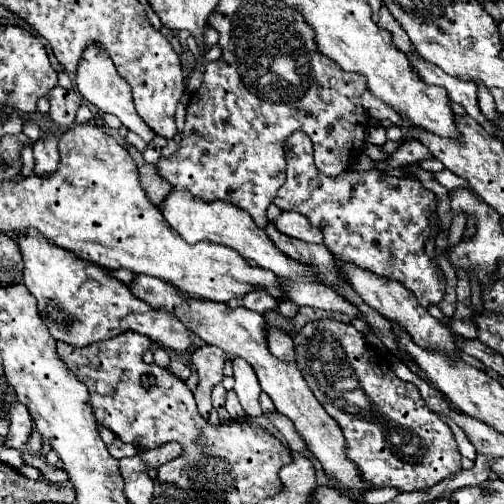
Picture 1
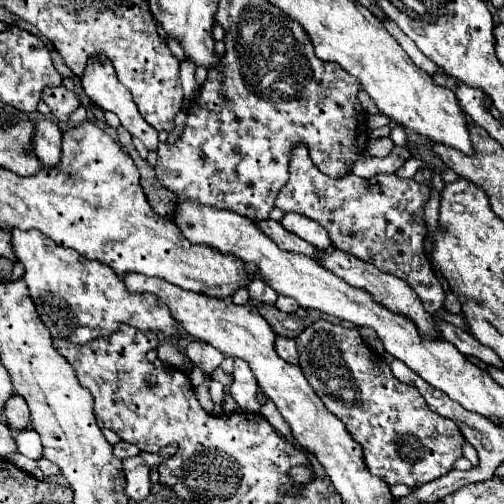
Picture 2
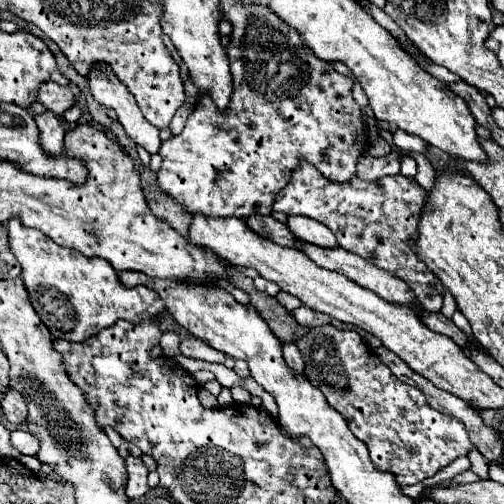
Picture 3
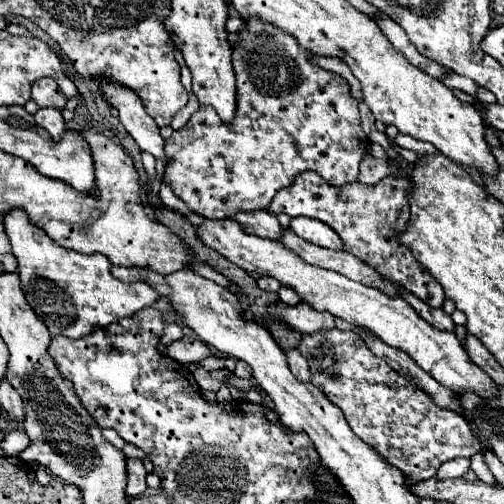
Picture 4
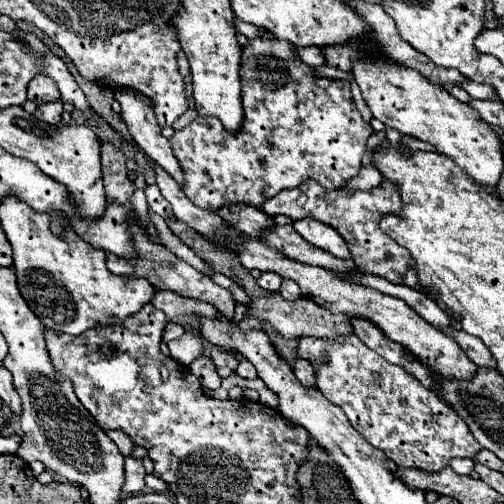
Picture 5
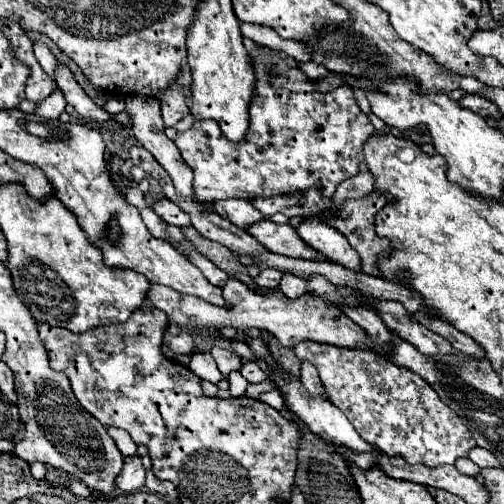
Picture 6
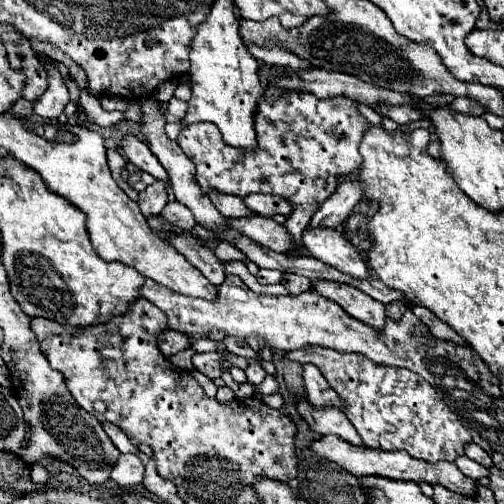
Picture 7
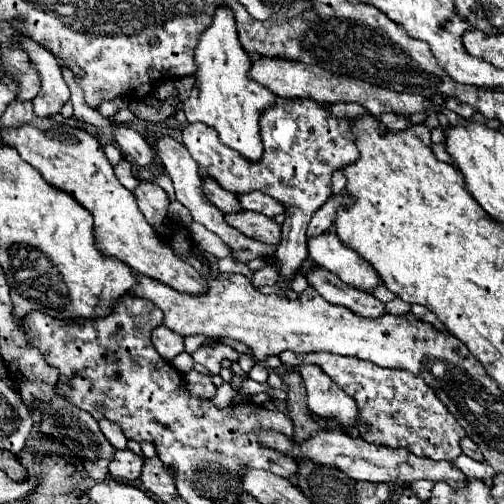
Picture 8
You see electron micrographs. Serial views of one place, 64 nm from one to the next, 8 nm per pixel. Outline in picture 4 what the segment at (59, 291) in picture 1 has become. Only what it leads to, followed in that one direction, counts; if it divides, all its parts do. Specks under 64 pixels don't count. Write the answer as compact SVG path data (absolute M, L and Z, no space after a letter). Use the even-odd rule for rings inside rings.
M20 210L8 212L2 220L12 244L12 254L18 260L18 274L22 290L38 314L38 318L50 328L52 336L82 338L98 328L106 328L120 318L134 316L138 310L152 306L160 296L144 282L124 284L110 272L110 262L100 254L80 254L56 244L42 228L28 222L28 216Z

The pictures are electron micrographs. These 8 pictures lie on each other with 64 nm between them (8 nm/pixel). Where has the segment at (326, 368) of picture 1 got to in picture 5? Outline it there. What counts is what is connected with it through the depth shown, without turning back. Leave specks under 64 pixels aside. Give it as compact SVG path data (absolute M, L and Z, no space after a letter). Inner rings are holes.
M336 336L336 338L304 338L298 346L298 356L306 358L316 372L316 380L320 380L320 392L336 406L344 410L352 428L360 432L374 448L380 448L394 464L400 468L418 468L424 472L440 472L446 464L456 458L474 458L480 452L478 440L472 436L470 428L460 420L460 416L442 402L432 390L424 388L414 376L410 376L404 368L388 364L382 356L376 356L358 336Z

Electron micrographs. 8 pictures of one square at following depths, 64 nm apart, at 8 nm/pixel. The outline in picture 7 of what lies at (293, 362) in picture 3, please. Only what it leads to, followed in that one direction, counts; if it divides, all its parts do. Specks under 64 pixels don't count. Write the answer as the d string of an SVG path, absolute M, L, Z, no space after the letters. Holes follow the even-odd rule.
M304 364L304 386L306 386L306 396L310 400L310 404L314 408L340 408L344 406L344 402L336 396L336 392L332 392L332 388L328 388L328 382L320 376L320 370L312 364Z

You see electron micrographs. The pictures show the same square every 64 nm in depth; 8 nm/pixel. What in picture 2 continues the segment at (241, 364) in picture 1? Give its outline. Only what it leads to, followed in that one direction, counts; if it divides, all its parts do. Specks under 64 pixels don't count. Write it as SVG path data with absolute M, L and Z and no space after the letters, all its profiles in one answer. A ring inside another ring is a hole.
M236 358L234 360L234 382L230 386L229 391L232 392L234 400L238 400L240 404L240 410L246 410L246 412L254 412L258 414L260 412L260 404L256 400L256 394L258 394L258 382L248 366L248 362Z

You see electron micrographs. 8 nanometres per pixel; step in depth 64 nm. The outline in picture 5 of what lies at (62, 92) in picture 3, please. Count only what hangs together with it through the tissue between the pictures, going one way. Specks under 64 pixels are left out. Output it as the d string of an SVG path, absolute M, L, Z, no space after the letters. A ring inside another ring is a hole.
M40 74L28 84L28 100L34 100L36 104L46 104L46 102L62 100L62 96L56 88L56 82L52 78Z

